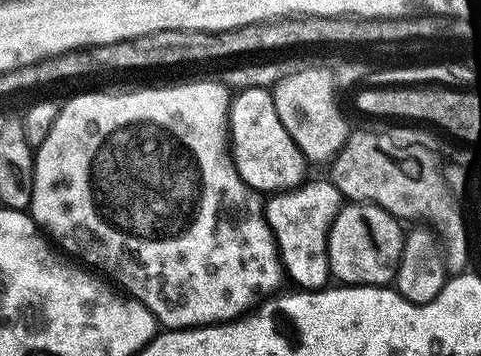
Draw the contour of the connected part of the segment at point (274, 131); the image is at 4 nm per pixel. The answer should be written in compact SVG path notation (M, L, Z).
M268 88L240 90L228 115L229 146L239 176L251 188L265 195L299 187L306 180L309 164L277 116Z

